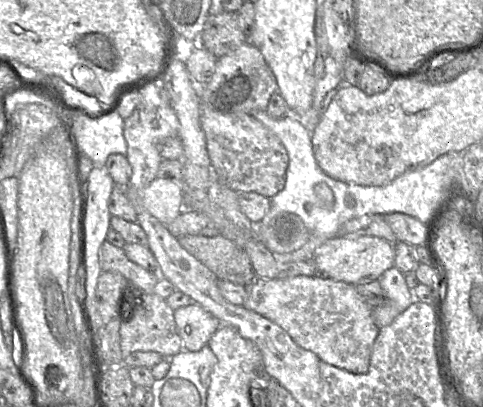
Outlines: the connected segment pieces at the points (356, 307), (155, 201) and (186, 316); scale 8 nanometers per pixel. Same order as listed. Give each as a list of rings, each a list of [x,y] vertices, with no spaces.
[[[322,275],[276,279],[256,278],[248,286],[248,297],[243,307],[253,310],[283,328],[302,348],[315,353],[318,358],[354,374],[364,373],[369,368],[370,357],[380,328],[373,319],[373,309],[357,292],[356,286]]]
[[[156,177],[143,189],[142,203],[161,223],[169,224],[183,210],[183,184]]]
[[[195,302],[174,310],[174,319],[183,349],[191,352],[207,346],[212,335],[222,324],[218,318]]]

